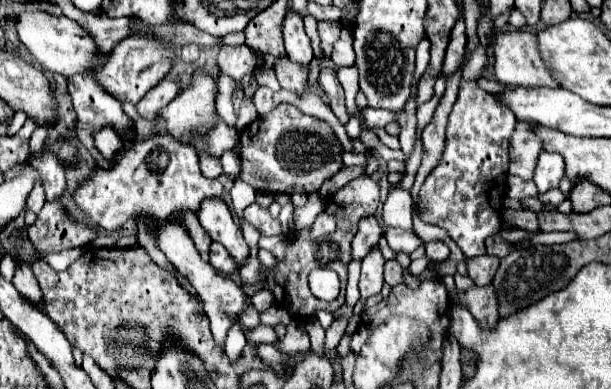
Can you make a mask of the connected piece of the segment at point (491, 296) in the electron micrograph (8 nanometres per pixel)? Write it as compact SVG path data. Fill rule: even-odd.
M474 286L472 290L460 294L452 294L450 296L452 302L460 302L464 304L472 316L478 320L478 324L482 328L494 328L494 324L498 324L498 300L496 300L496 294L494 294L494 288L492 286Z

